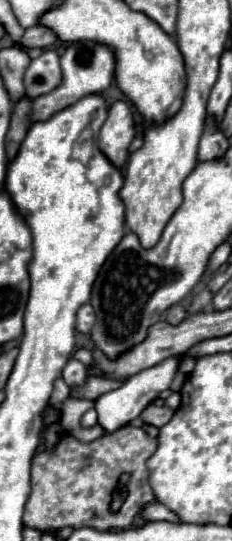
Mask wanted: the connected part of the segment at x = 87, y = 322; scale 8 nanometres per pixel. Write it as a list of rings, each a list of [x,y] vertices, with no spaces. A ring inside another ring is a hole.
[[[84,304],[76,314],[76,330],[82,334],[90,334],[94,328],[94,322],[96,322],[96,314],[94,314],[92,306]]]

